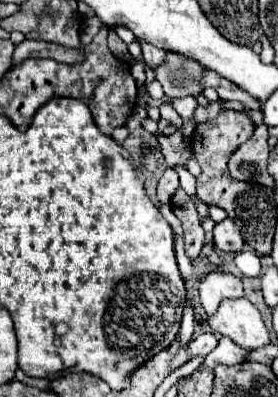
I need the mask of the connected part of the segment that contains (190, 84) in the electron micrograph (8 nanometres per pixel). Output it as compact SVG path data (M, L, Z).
M167 53L165 65L159 65L155 71L155 79L163 85L163 91L169 99L197 95L201 87L197 79L201 77L203 67L197 61L189 61L185 57L177 57L177 53Z

